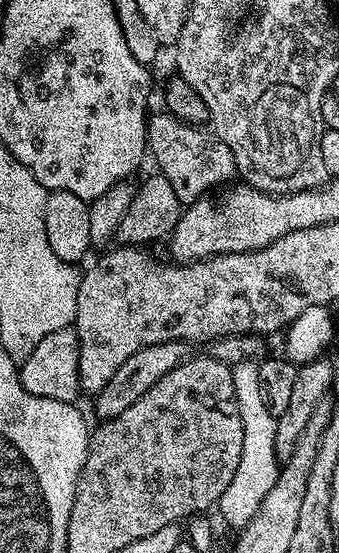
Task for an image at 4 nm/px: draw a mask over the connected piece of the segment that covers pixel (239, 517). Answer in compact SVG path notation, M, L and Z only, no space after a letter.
M248 361L234 364L231 376L237 409L241 417L243 440L241 441L241 463L237 465L237 473L233 473L233 481L229 481L229 489L221 493L217 504L217 512L234 529L241 529L251 520L253 513L265 501L265 493L273 489L279 476L281 460L275 456L273 433L275 432L276 416L265 409L265 401L261 397L261 381L257 381L259 363Z

